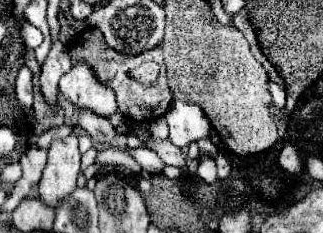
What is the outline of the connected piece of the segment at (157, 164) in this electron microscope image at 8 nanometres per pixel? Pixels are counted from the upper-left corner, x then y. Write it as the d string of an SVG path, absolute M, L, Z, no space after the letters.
M115 147L115 149L119 149L119 151L123 151L123 153L129 153L139 165L141 165L141 169L145 169L147 173L161 173L163 171L163 167L165 167L165 163L161 163L161 159L159 156L152 150L146 147L139 147L132 149L131 147Z

